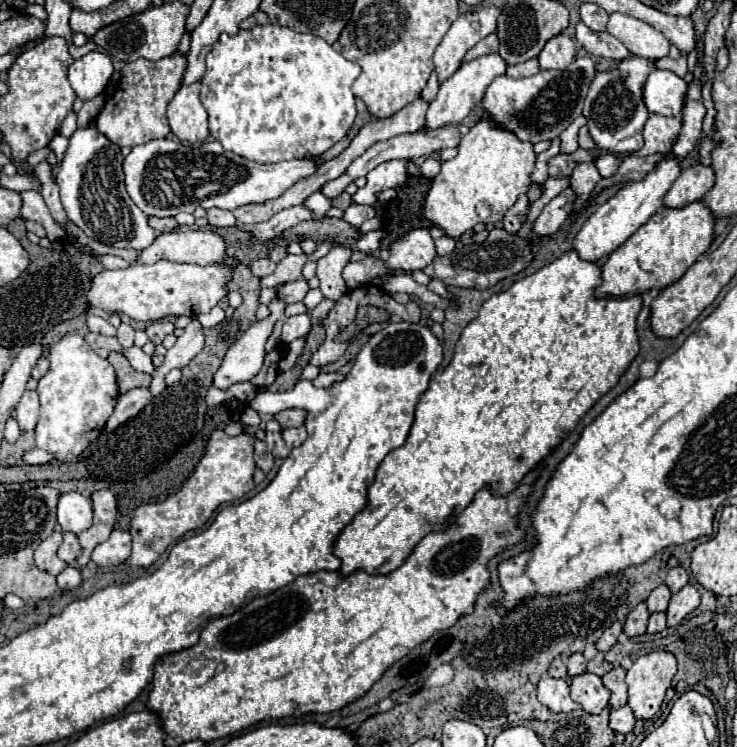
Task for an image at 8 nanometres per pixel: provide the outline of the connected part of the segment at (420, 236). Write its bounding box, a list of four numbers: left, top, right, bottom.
[386,229,436,271]

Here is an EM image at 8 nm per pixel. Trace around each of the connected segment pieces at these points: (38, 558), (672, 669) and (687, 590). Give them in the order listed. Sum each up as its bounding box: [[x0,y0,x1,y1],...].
[[34,531,66,575],[626,651,676,719],[666,585,700,627]]

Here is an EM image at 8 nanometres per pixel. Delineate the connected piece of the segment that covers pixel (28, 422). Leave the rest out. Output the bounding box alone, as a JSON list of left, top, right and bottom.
[16,391,38,431]

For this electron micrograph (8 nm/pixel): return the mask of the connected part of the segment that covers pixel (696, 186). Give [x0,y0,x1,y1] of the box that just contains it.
[664,163,714,207]

